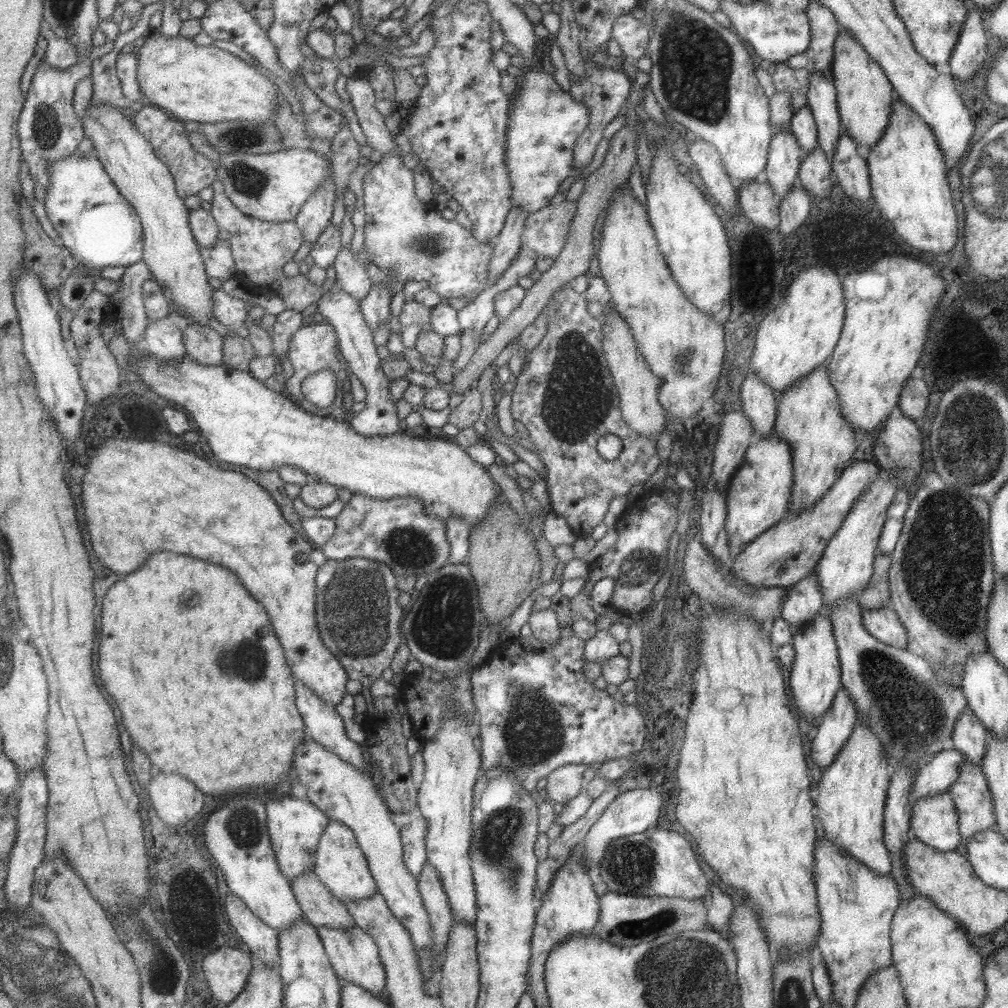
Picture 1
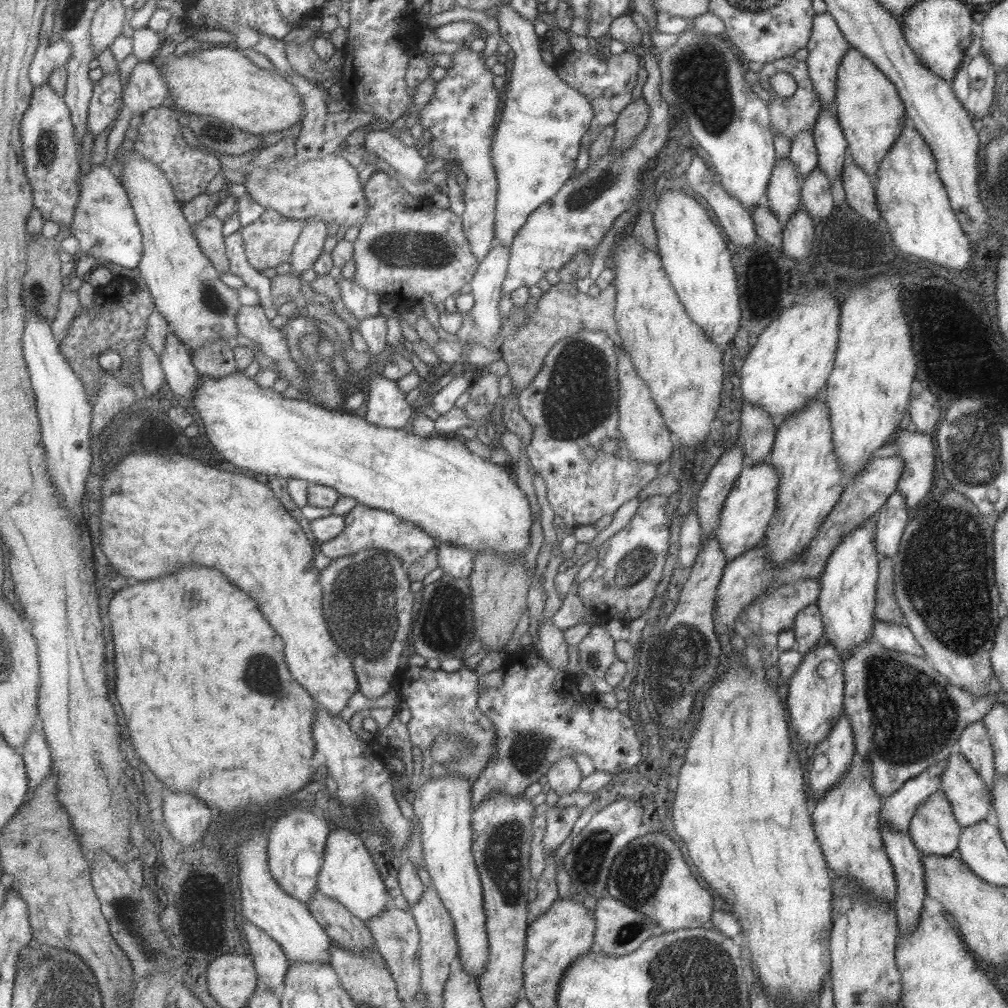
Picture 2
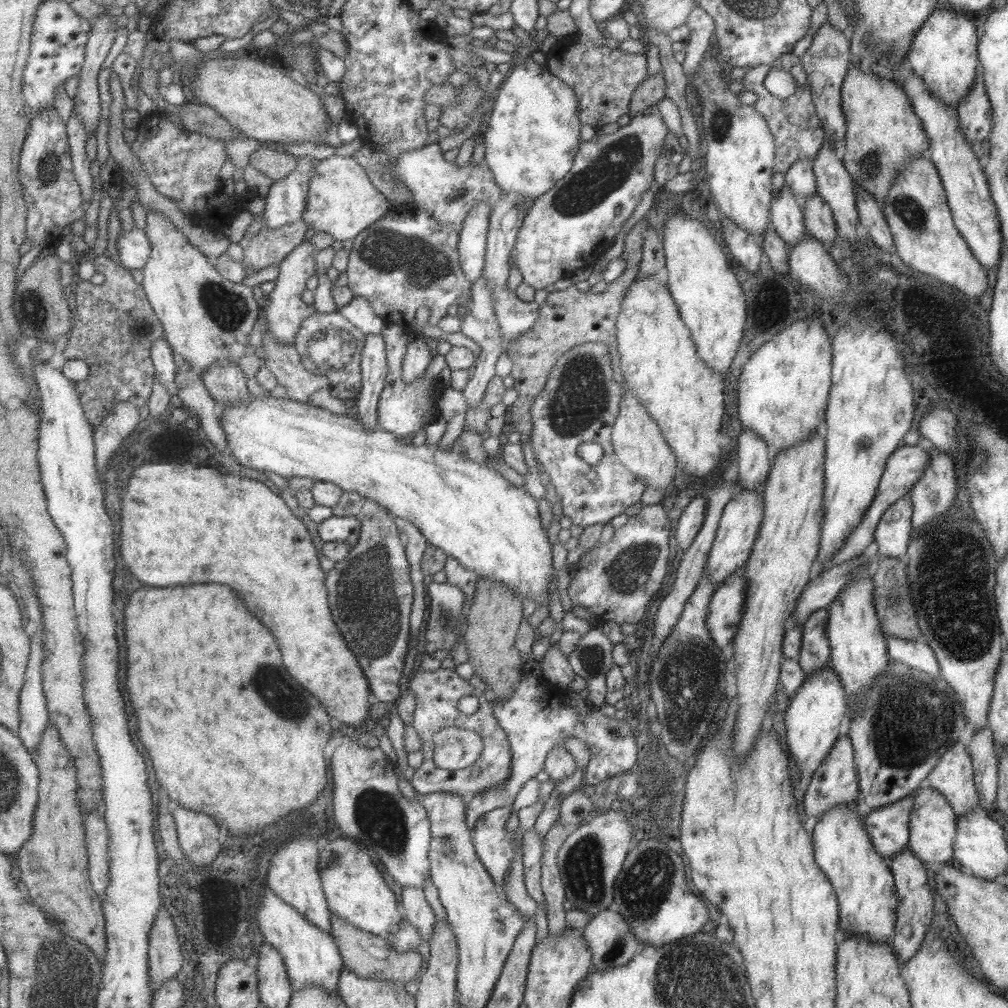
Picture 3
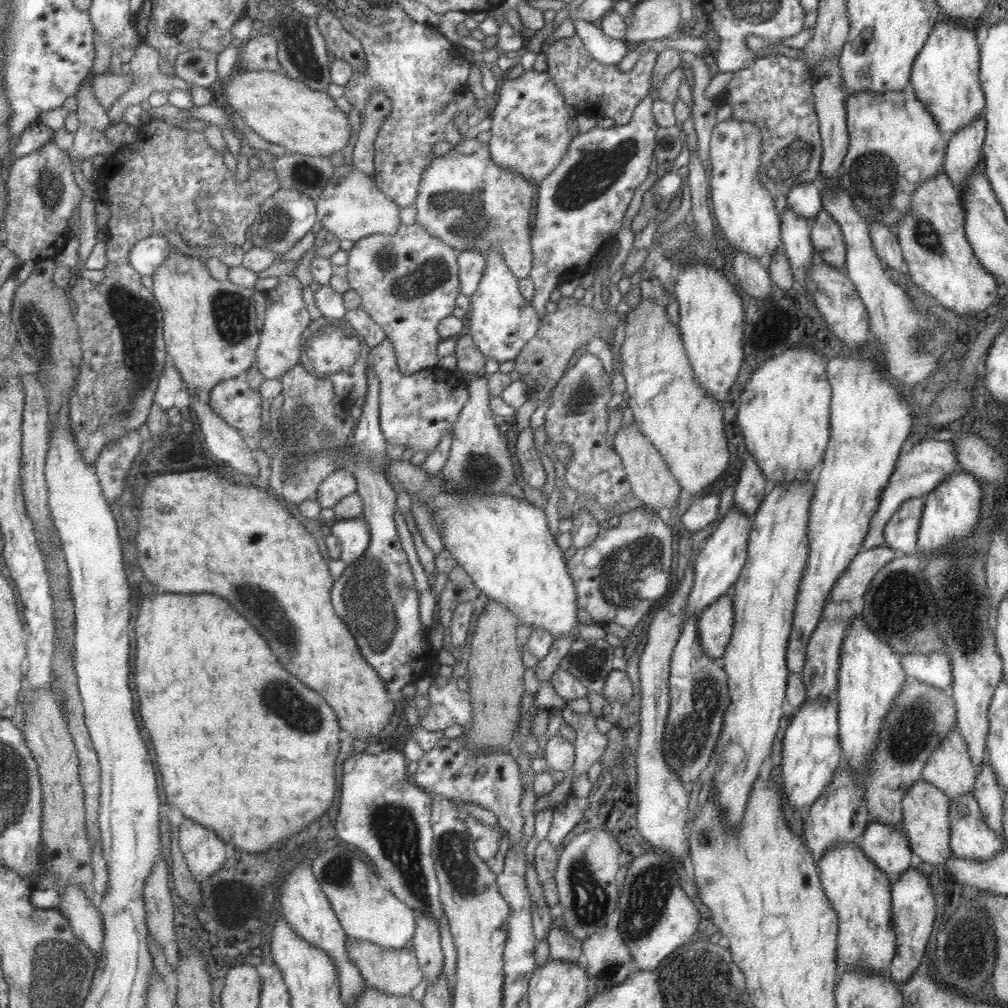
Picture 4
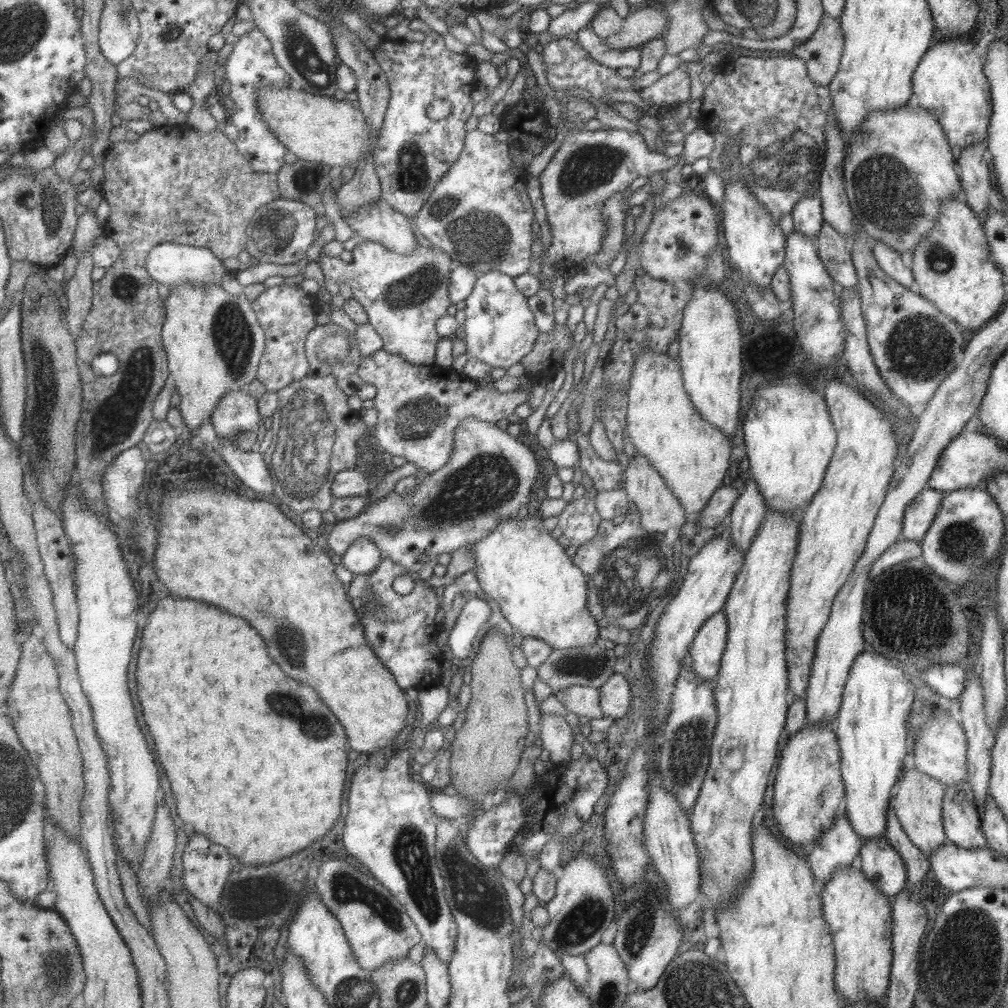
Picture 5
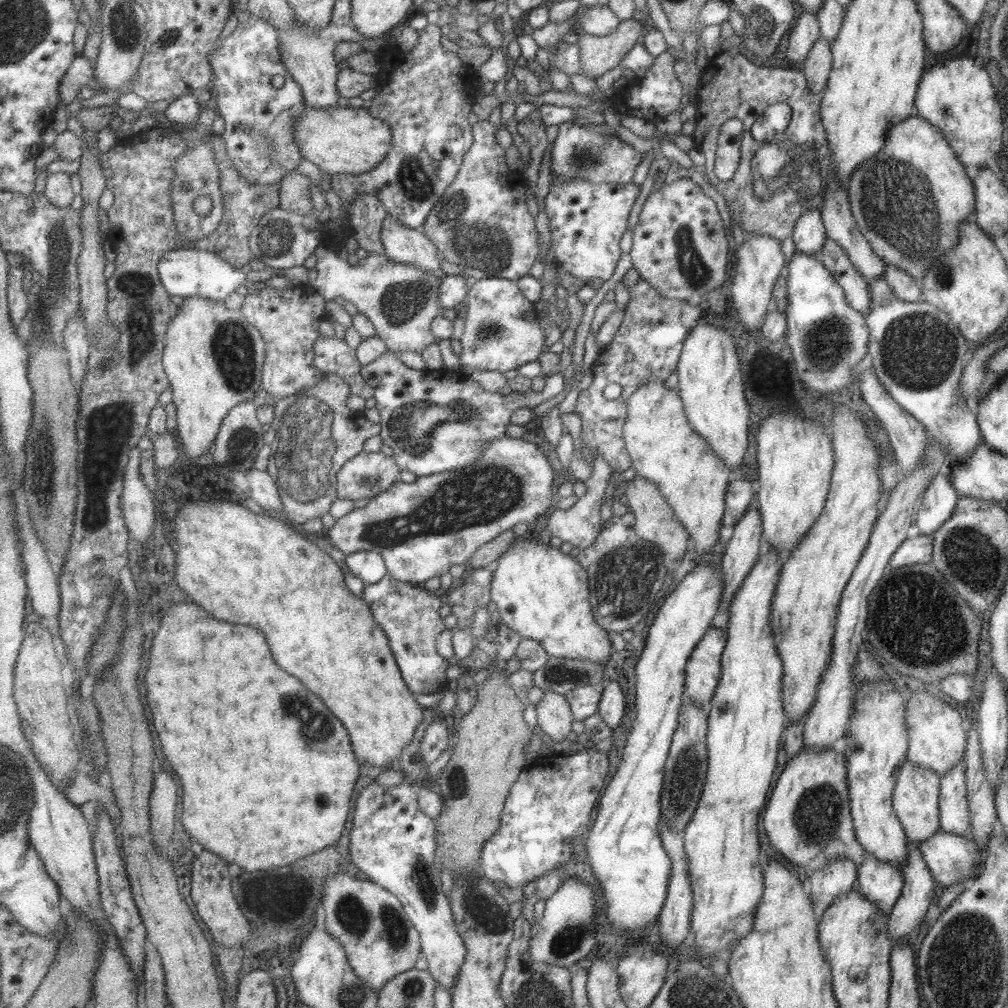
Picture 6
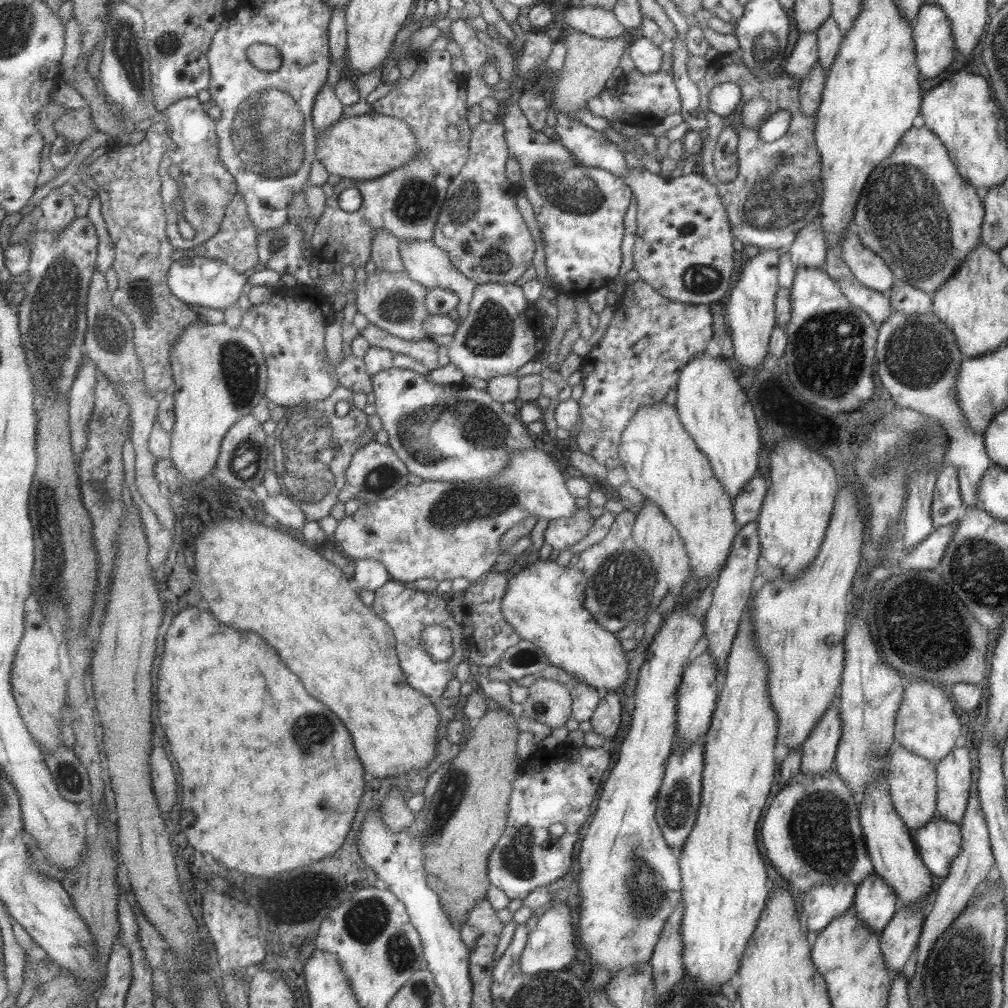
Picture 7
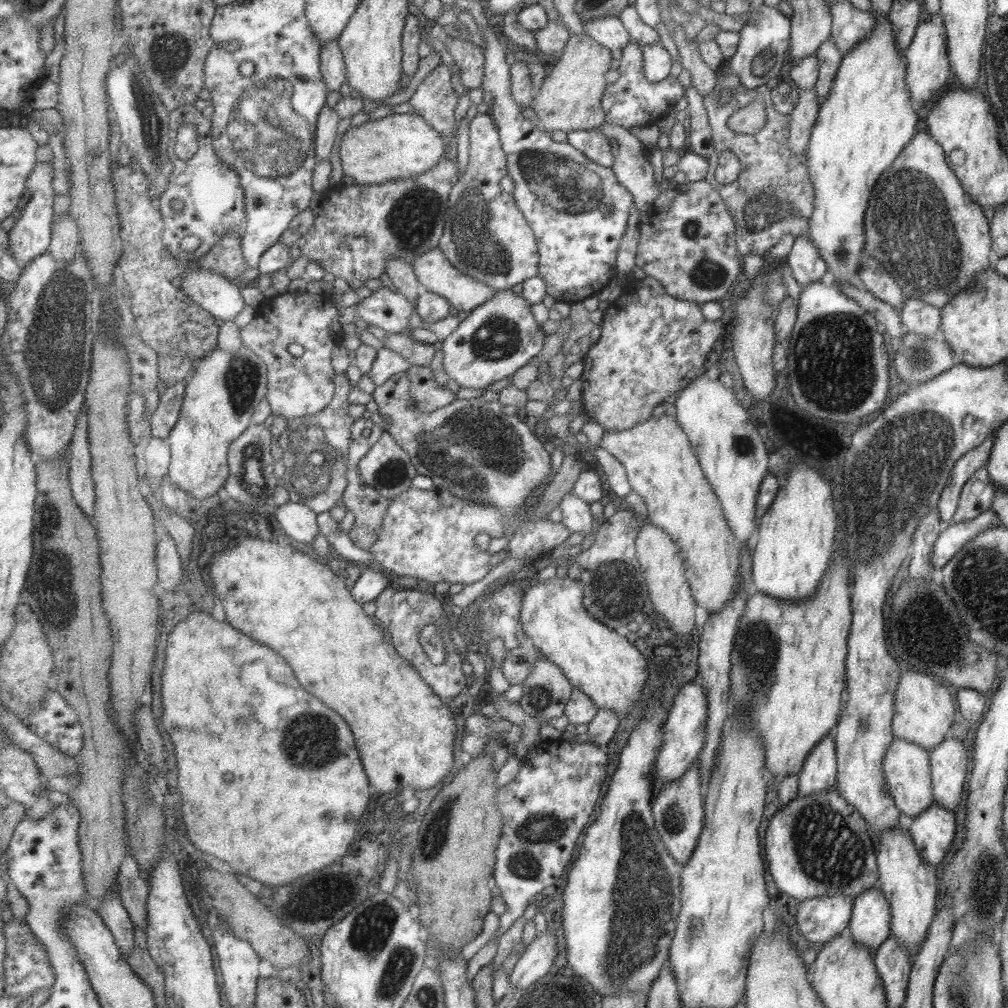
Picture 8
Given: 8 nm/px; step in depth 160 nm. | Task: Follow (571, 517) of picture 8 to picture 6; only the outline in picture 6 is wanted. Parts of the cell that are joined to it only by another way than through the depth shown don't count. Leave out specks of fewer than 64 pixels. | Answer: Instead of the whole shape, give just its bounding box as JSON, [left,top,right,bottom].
[324,435,553,583]

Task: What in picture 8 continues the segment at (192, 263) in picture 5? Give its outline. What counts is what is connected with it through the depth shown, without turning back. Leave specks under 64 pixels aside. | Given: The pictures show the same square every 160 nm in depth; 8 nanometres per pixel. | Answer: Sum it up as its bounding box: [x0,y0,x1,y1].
[183,268,245,322]

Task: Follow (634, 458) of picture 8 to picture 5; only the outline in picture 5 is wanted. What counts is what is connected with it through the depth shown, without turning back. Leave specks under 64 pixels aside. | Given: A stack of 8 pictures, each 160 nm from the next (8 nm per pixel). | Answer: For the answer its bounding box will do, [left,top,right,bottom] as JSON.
[625,352,730,513]

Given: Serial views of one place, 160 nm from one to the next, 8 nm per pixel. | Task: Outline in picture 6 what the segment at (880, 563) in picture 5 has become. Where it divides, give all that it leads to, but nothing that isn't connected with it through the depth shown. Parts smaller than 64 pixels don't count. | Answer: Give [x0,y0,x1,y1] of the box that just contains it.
[887,534,932,569]

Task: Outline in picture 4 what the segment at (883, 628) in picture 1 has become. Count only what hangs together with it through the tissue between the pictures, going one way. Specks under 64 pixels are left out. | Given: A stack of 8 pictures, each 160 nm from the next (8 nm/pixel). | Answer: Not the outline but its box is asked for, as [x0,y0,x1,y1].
[900,652,951,690]

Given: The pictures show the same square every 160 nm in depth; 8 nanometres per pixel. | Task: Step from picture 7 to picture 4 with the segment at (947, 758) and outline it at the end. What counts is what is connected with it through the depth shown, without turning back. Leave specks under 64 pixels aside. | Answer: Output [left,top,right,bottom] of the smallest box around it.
[948,792,1006,860]

